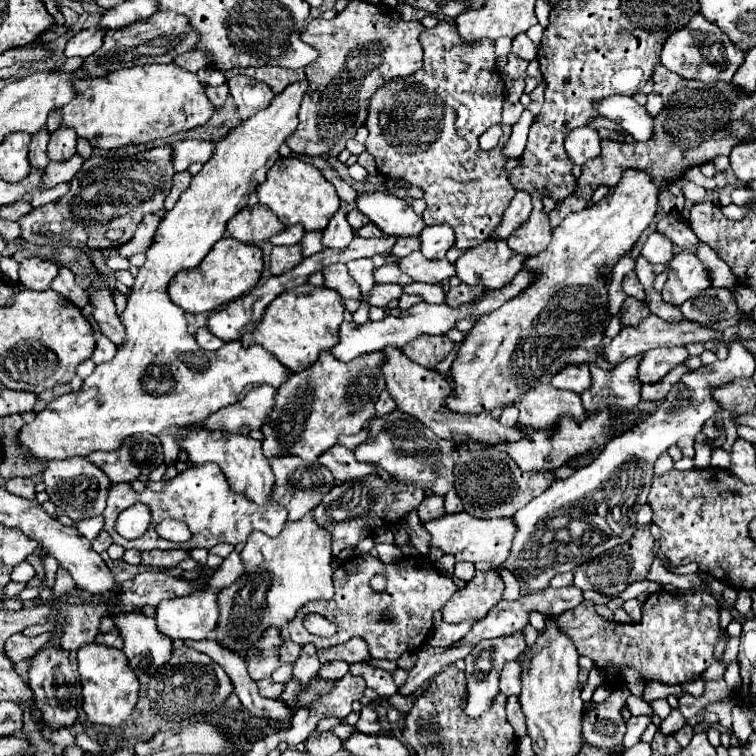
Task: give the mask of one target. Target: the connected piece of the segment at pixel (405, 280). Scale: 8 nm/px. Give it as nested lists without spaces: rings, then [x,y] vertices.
[[[383,265],[373,269],[373,279],[377,283],[399,283],[399,285],[409,285],[413,281],[409,275],[401,273],[397,265]]]

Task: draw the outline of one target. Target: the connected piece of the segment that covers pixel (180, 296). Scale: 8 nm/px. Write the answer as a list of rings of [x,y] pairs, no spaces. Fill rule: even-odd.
[[[231,237],[219,239],[215,247],[205,255],[203,263],[193,269],[179,271],[169,283],[169,297],[187,313],[209,313],[221,307],[223,303],[241,297],[247,293],[261,277],[263,255],[257,245],[247,245]]]

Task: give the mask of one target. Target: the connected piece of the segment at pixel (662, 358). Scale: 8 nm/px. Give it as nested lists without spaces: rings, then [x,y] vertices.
[[[657,347],[645,353],[639,365],[639,381],[641,383],[657,383],[669,373],[673,367],[681,365],[687,359],[685,347]]]

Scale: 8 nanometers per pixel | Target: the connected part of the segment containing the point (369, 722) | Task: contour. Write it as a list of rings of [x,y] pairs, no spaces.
[[[363,707],[361,709],[361,717],[359,721],[355,723],[355,729],[357,731],[363,731],[367,735],[377,735],[381,731],[379,723],[377,723],[377,713],[371,709],[371,707]]]

